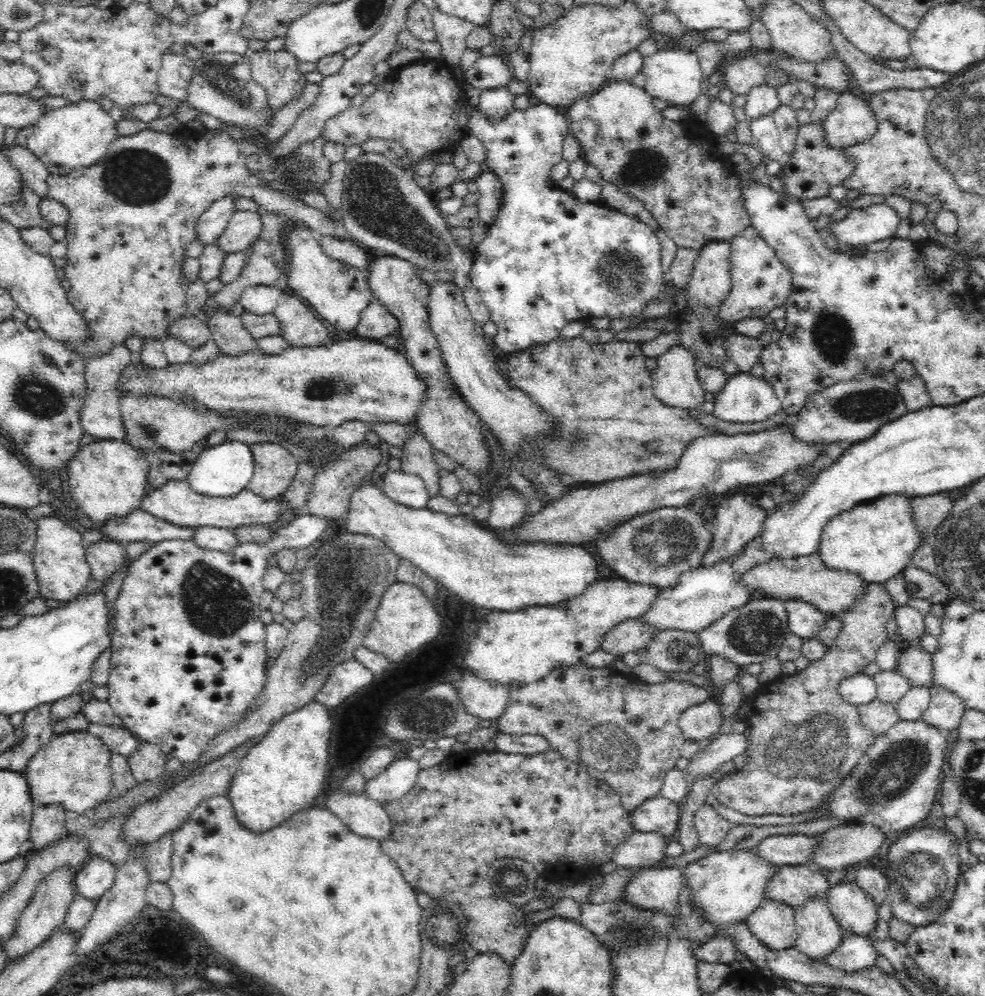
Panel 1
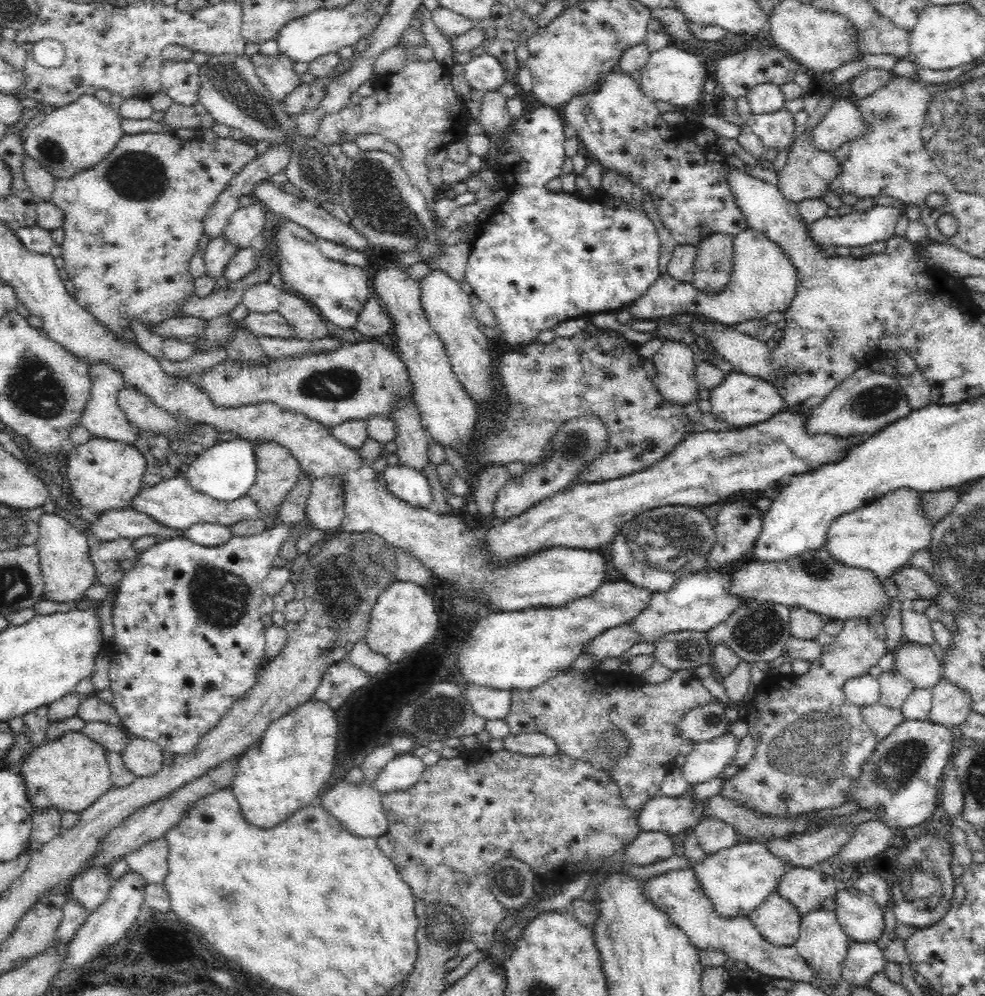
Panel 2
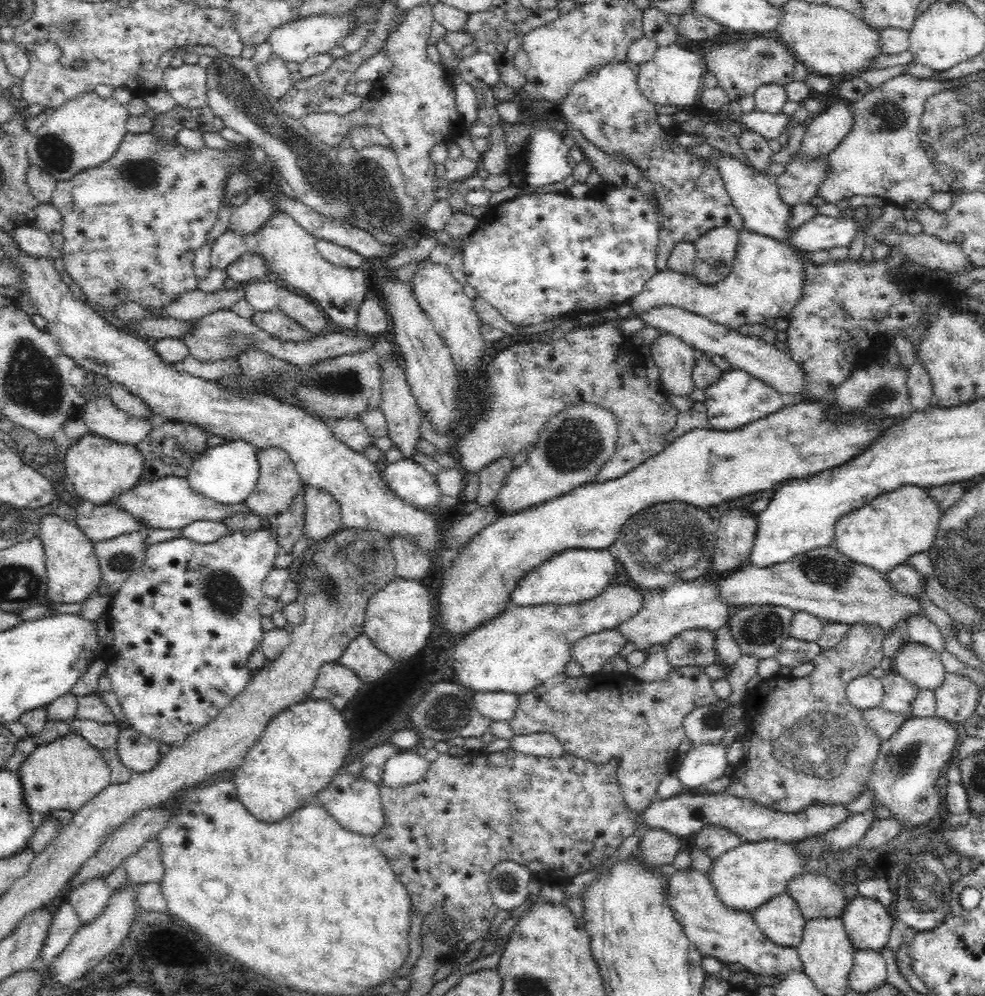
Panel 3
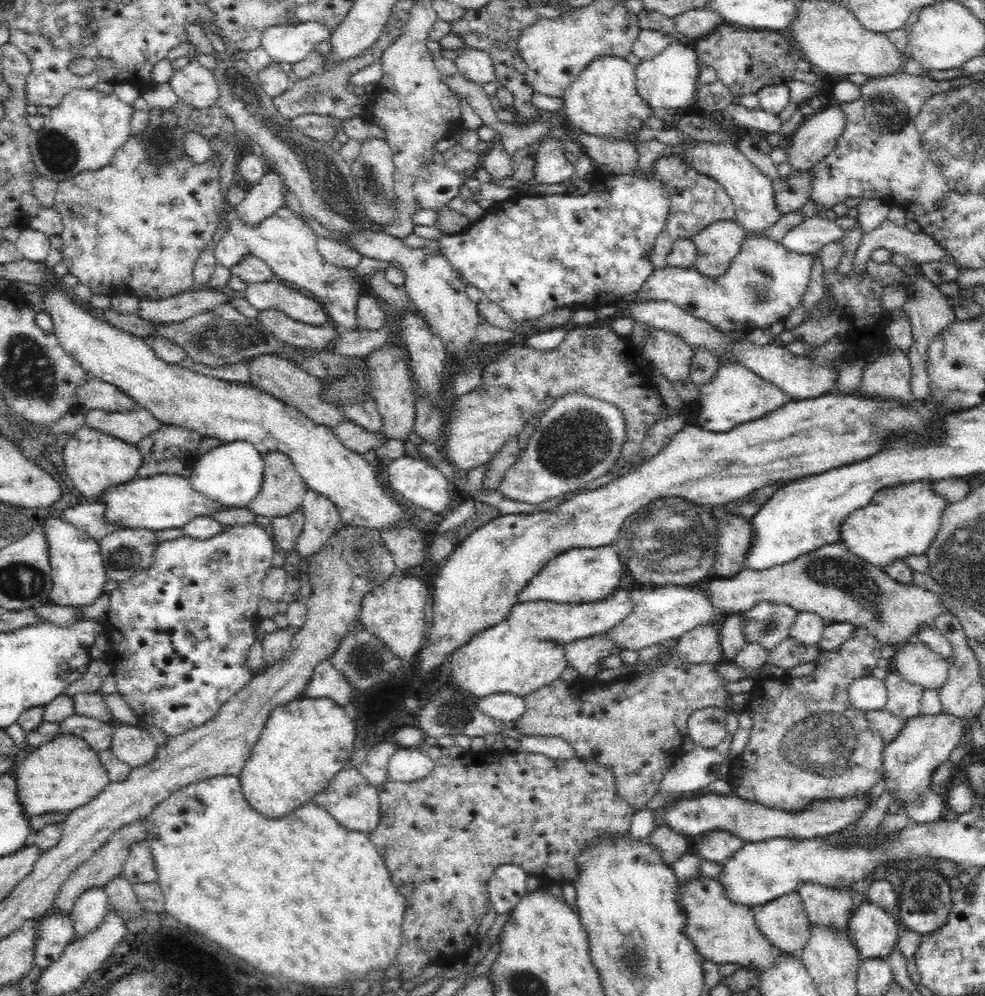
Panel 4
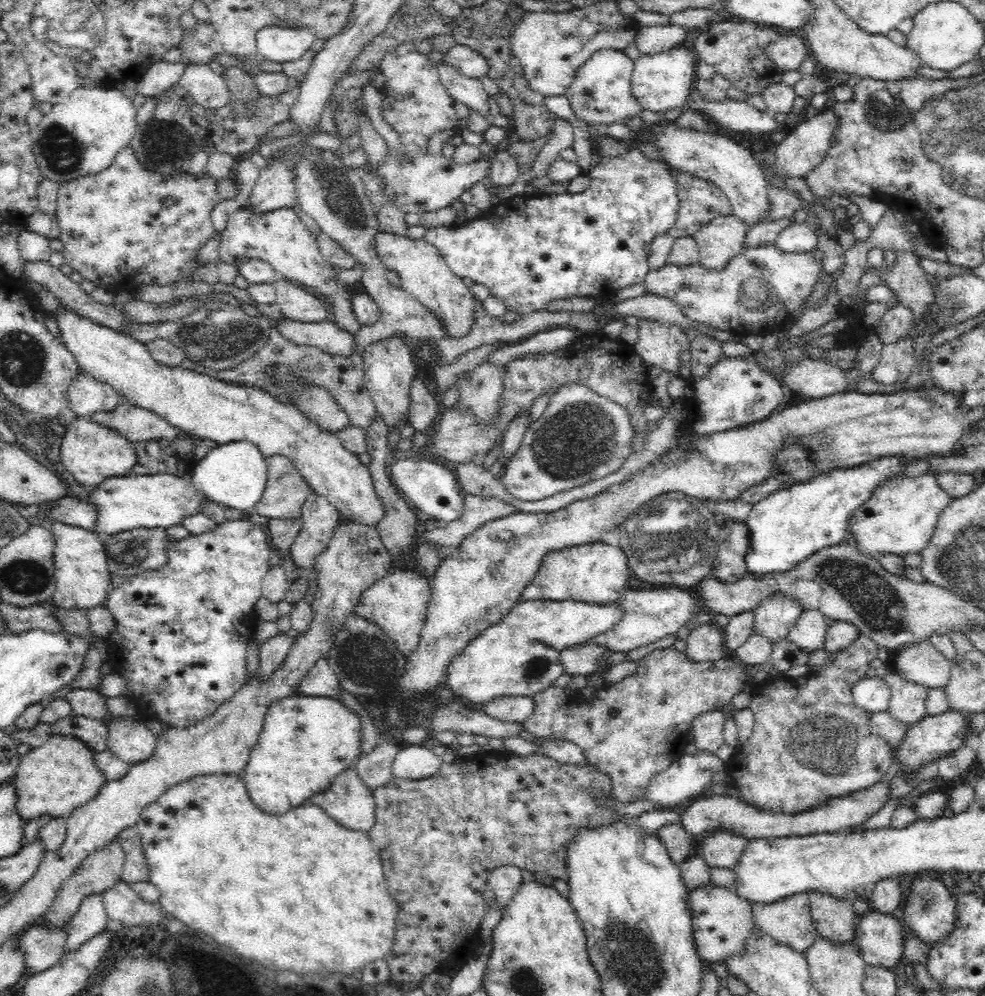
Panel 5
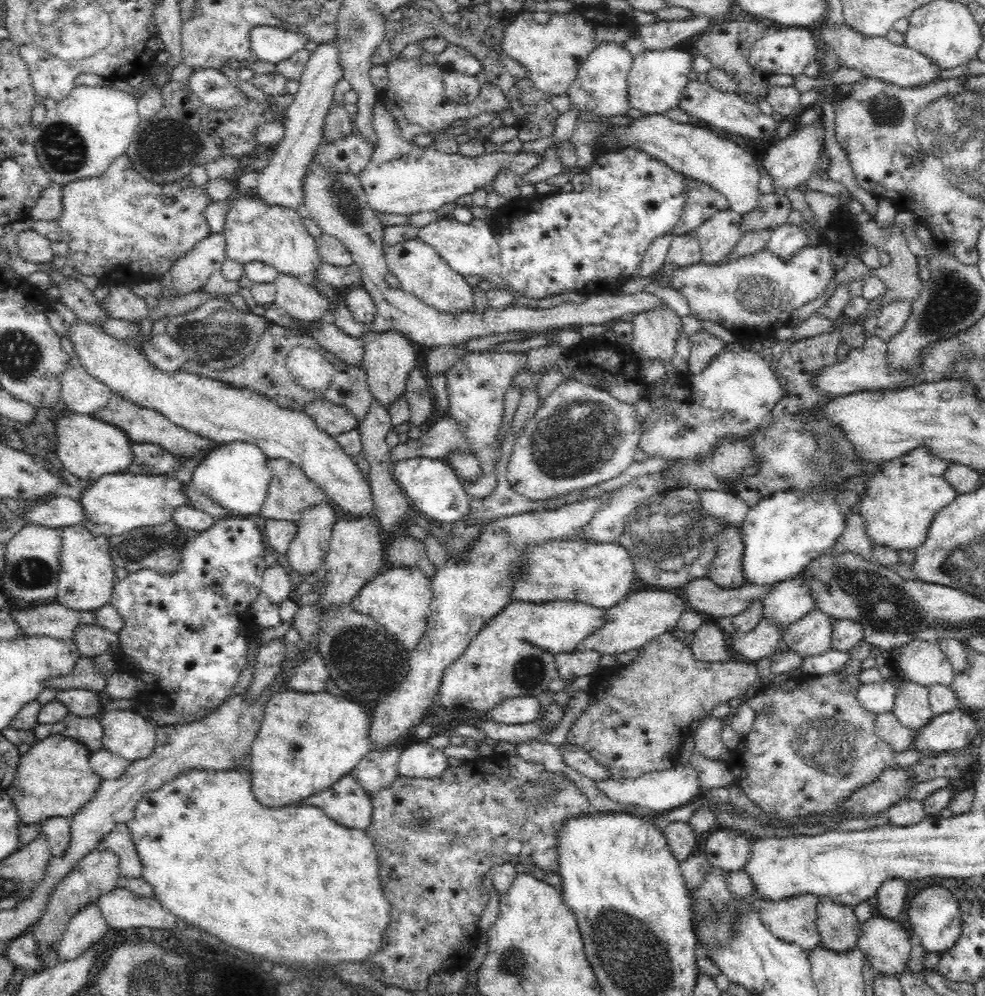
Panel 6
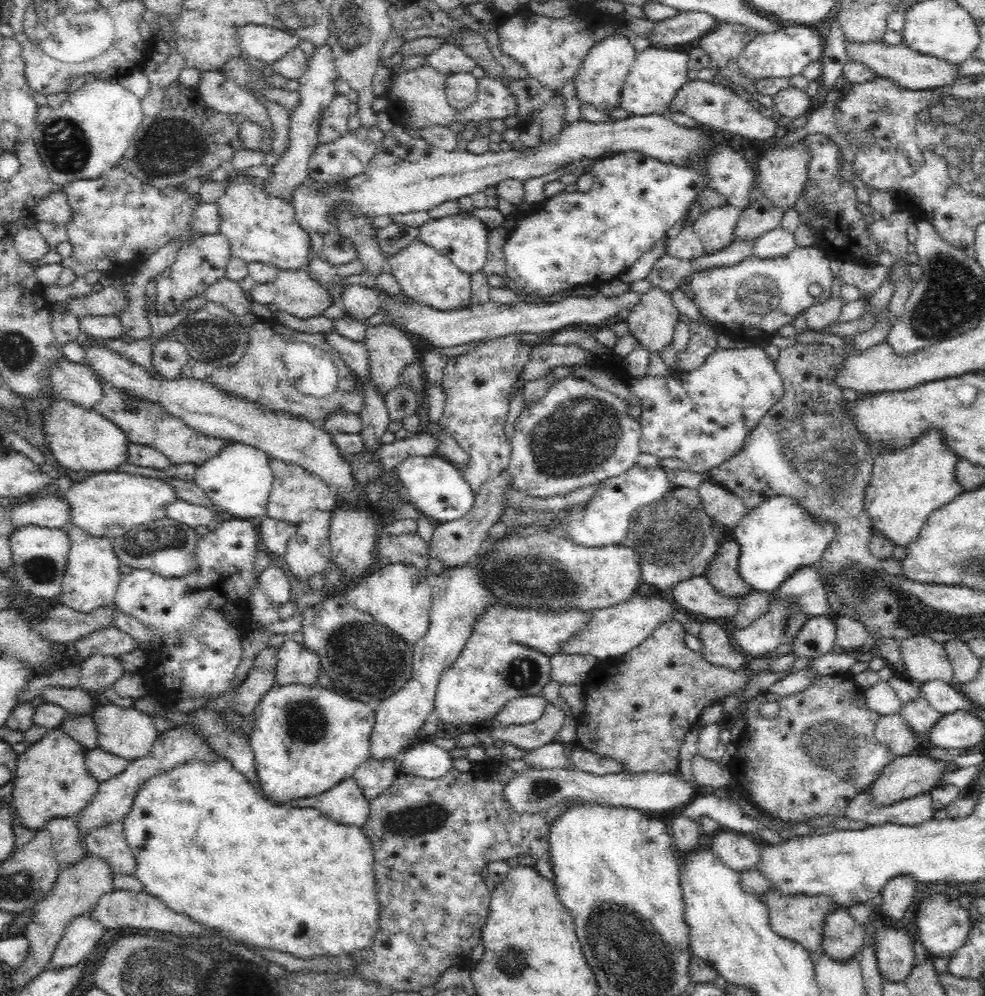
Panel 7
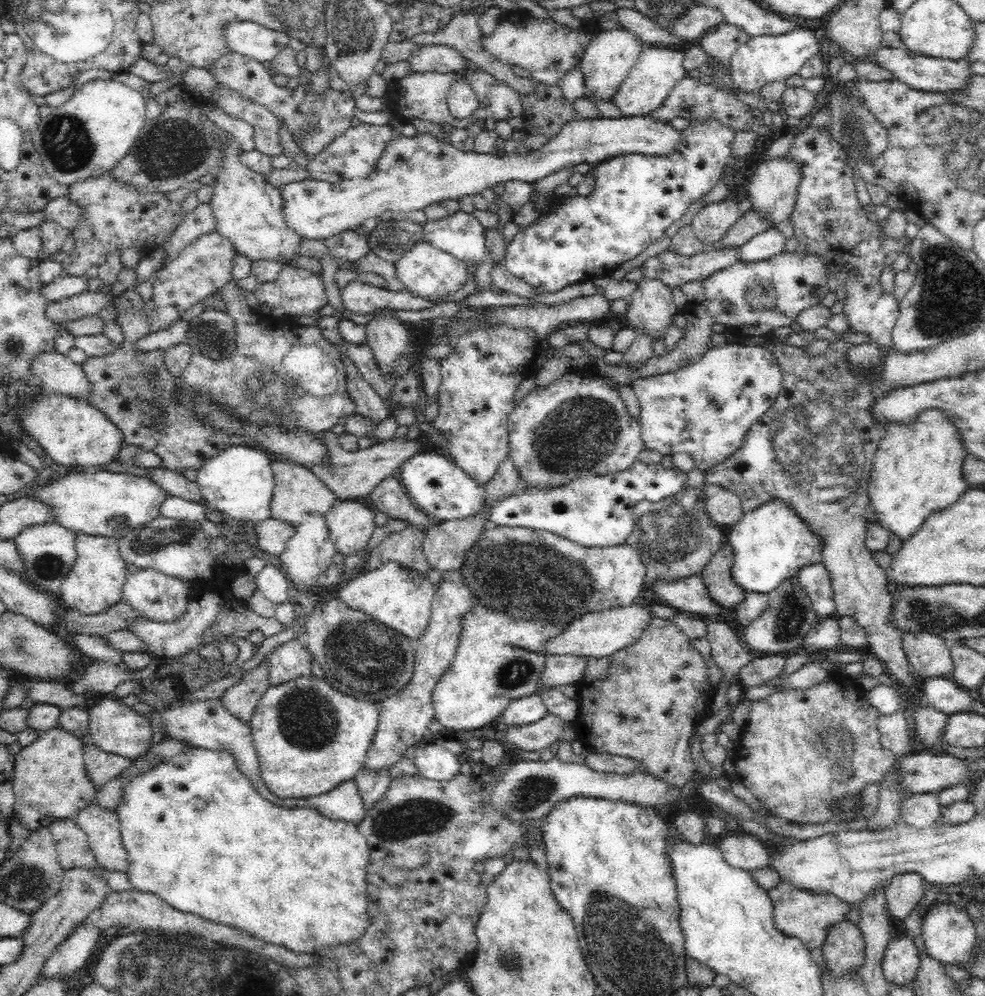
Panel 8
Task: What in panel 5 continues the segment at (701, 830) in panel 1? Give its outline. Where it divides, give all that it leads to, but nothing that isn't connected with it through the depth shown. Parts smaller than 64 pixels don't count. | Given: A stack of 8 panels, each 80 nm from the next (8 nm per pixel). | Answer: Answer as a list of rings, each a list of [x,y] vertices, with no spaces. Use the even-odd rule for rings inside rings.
[[[716,831],[702,842],[700,856],[708,866],[734,868],[748,840],[730,831]]]

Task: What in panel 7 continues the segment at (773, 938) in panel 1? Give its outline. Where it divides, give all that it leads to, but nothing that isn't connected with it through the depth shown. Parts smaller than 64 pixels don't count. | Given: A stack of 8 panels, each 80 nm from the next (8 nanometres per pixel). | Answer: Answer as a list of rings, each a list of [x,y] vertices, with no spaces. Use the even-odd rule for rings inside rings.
[[[768,889],[765,893],[758,895],[758,898],[766,905],[766,911],[768,911],[769,916],[769,926],[776,935],[799,942],[809,953],[814,953],[821,949],[823,919],[826,918],[826,910],[838,907],[838,904],[832,901],[832,898],[822,894],[780,894],[778,891],[772,889]]]

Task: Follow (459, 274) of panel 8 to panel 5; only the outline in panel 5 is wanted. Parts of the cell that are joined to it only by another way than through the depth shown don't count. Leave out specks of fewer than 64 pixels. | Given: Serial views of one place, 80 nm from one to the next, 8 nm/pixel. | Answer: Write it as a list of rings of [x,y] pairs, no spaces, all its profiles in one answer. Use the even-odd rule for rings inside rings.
[[[378,231],[374,234],[373,250],[384,266],[399,276],[401,288],[440,319],[446,337],[459,339],[469,334],[474,324],[475,300],[466,282],[451,271],[434,246],[425,242],[424,238],[413,240]]]

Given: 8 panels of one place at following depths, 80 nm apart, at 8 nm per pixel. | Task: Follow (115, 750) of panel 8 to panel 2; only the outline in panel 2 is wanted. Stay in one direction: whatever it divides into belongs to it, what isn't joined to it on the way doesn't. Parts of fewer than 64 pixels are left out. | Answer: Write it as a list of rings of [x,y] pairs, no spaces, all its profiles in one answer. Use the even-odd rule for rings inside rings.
[[[130,734],[127,747],[121,752],[126,768],[138,778],[156,774],[162,770],[163,751],[156,742],[138,738]]]

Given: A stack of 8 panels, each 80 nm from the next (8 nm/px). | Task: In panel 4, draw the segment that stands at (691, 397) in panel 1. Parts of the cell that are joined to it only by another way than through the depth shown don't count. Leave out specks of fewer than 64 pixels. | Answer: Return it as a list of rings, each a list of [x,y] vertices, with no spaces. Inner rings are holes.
[[[650,327],[649,331],[646,344],[640,347],[645,359],[656,364],[672,386],[686,386],[691,382],[691,364],[695,349],[682,341],[673,331],[654,327]]]

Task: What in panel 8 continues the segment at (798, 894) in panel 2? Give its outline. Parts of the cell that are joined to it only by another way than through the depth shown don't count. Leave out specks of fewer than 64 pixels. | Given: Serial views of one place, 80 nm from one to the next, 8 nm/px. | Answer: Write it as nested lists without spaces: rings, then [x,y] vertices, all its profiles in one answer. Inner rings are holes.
[[[847,918],[829,929],[821,948],[826,958],[826,967],[835,977],[857,972],[865,964],[862,931]]]

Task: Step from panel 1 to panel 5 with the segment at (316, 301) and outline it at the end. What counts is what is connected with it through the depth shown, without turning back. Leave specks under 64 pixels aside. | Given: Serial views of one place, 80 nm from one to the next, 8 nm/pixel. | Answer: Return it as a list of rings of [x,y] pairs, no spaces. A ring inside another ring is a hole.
[[[292,207],[279,208],[269,213],[254,213],[254,210],[240,208],[227,220],[226,228],[220,234],[218,260],[238,265],[258,258],[270,263],[278,277],[291,283],[314,288],[326,305],[331,305],[335,324],[343,331],[354,333],[361,328],[351,305],[348,284],[337,281],[337,269],[323,259],[317,246],[317,237],[300,221]]]

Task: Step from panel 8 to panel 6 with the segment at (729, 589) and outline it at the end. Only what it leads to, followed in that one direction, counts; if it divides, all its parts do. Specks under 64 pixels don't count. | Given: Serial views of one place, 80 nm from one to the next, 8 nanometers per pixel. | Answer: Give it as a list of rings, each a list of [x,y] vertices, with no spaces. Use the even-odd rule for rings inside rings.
[[[721,525],[716,547],[717,555],[709,570],[709,580],[723,589],[743,586],[747,579],[742,560],[745,549],[742,531],[738,527]]]

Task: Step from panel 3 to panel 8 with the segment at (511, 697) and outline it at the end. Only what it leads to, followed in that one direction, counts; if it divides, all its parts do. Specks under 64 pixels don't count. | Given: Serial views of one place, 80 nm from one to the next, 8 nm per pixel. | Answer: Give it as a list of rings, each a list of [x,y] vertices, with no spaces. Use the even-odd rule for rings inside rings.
[[[536,692],[533,695],[515,698],[510,701],[500,713],[498,720],[506,724],[506,726],[522,726],[538,722],[548,713],[542,698]]]

